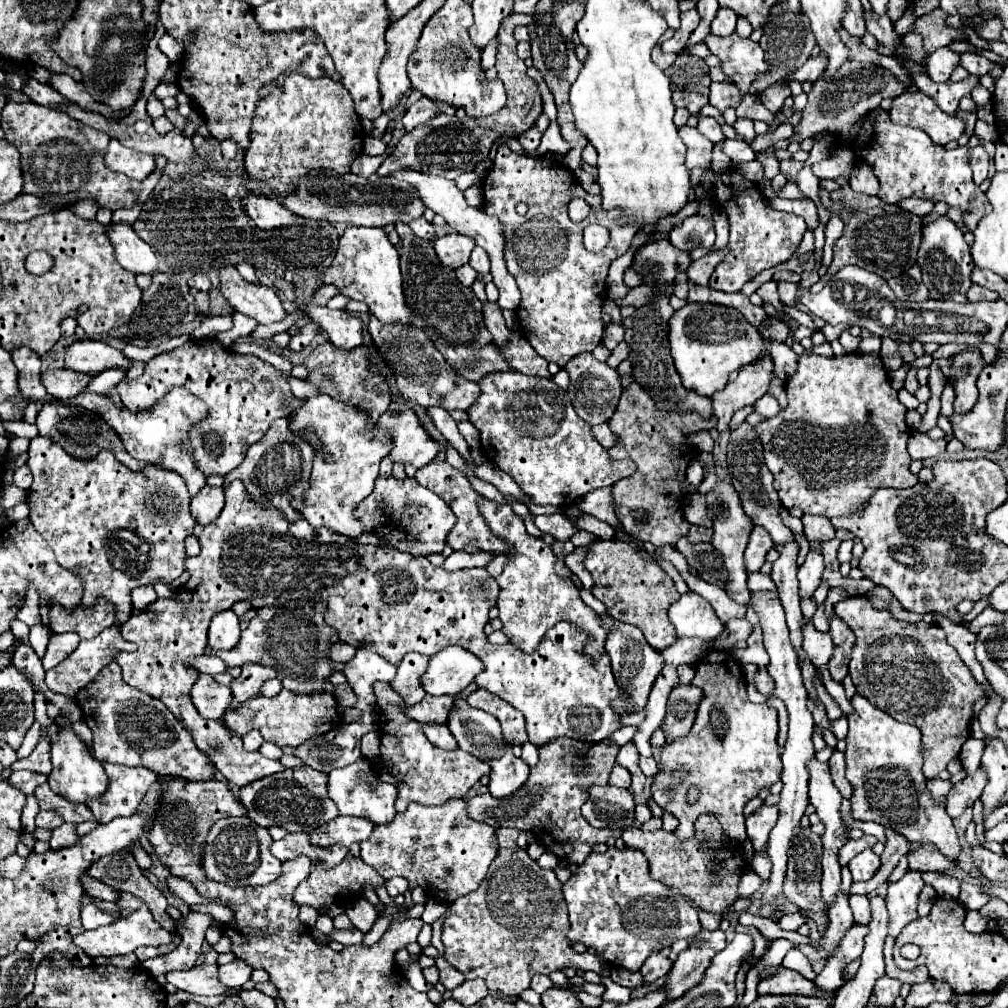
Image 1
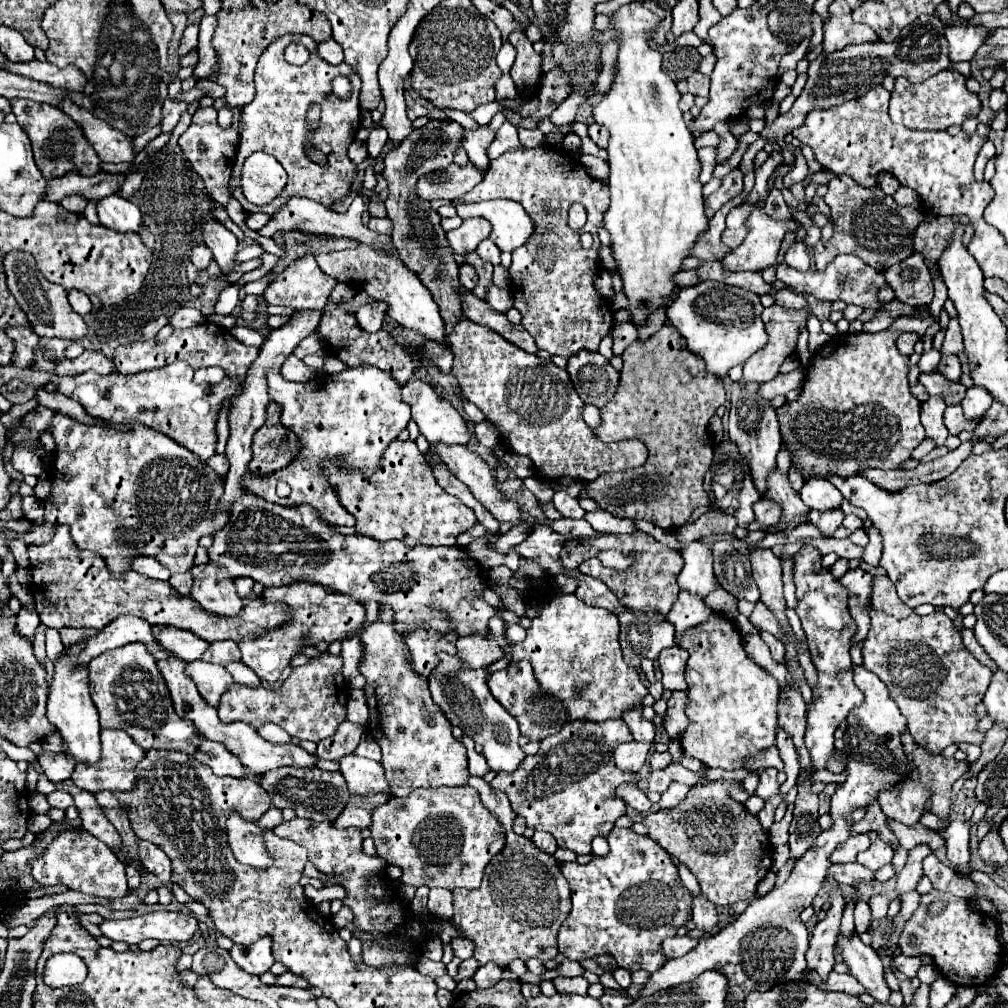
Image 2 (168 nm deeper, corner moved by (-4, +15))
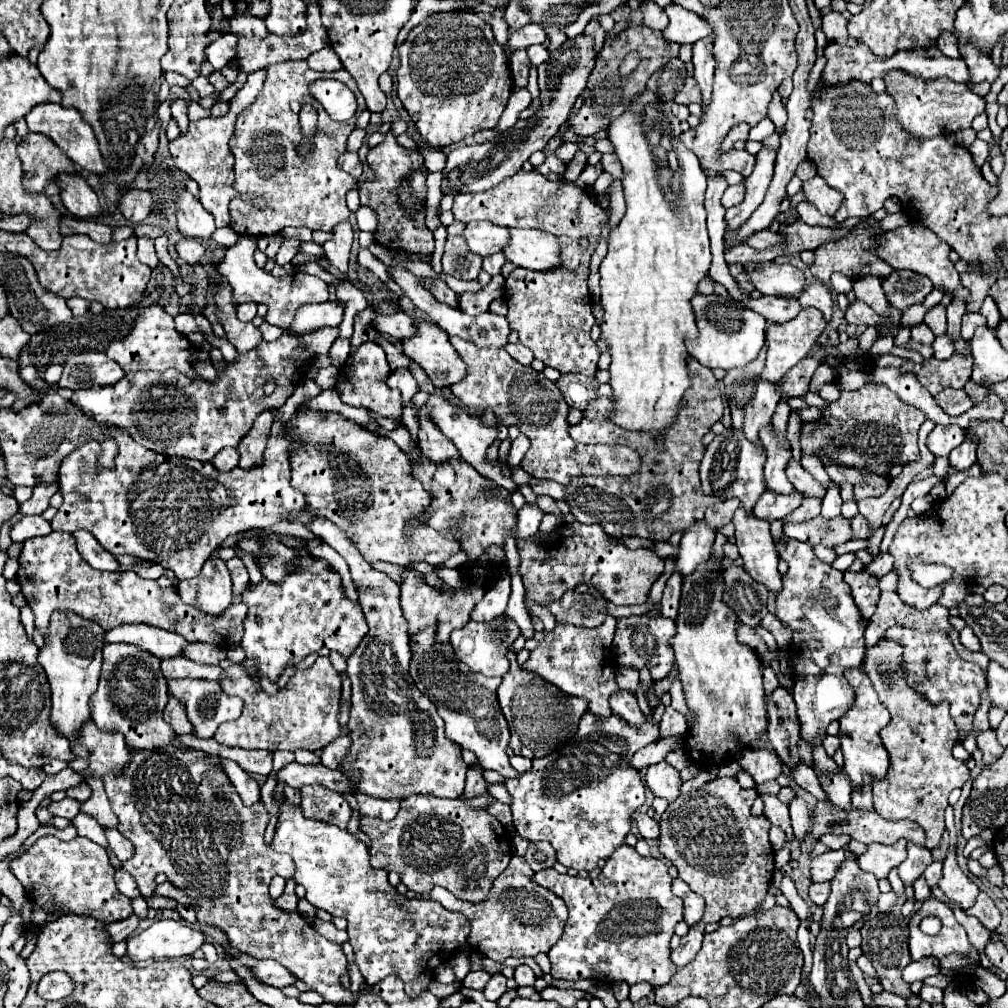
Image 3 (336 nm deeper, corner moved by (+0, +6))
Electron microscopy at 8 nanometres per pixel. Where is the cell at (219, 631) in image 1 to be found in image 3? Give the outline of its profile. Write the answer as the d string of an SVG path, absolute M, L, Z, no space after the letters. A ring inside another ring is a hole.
M220 557L208 559L198 577L178 583L178 595L186 605L204 613L224 613L232 603L232 581L226 563Z

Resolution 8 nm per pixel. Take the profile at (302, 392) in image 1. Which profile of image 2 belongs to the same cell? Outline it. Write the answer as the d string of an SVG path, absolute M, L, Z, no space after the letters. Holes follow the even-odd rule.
M327 356L324 361L324 369L327 374L336 374L346 369L346 366L338 357Z

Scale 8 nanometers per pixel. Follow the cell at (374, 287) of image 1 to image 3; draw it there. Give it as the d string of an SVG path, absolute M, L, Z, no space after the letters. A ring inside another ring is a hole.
M416 309L404 311L404 313L414 319L416 333L414 333L412 337L408 337L406 341L402 341L402 351L426 371L426 375L430 377L430 381L432 381L436 387L450 387L450 385L462 381L462 377L466 375L466 365L464 365L464 361L458 357L458 353L454 351L454 347L450 345L448 335L446 335L438 325L422 319L422 317L416 313Z

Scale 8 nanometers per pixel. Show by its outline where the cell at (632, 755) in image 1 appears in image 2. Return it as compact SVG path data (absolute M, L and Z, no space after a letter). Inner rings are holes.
M642 706L632 708L622 714L622 720L628 724L634 740L638 742L654 742L654 724L642 716Z

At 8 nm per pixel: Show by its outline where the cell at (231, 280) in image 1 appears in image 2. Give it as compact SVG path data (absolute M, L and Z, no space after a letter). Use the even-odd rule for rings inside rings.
M210 214L202 216L202 234L204 234L204 242L212 250L214 260L218 262L222 274L232 272L236 266L234 256L238 252L236 236L230 230L226 230L218 220L214 220Z

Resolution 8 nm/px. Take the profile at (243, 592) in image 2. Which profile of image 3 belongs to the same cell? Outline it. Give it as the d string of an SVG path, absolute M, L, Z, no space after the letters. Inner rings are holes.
M232 557L226 565L228 565L228 571L232 575L232 591L238 597L244 593L244 589L248 589L248 571L246 571L240 557Z

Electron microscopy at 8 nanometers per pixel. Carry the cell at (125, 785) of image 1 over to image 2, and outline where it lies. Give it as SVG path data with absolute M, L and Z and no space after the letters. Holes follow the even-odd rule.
M104 728L100 732L100 744L102 744L100 762L78 764L74 774L72 774L74 784L86 792L100 792L100 790L124 790L126 792L126 790L130 790L134 786L134 780L136 780L136 772L132 766L136 766L144 758L144 750L138 748L126 732L110 730L110 728Z

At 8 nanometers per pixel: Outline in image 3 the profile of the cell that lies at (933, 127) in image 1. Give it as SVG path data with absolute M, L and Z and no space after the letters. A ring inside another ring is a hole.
M890 71L884 81L886 93L890 93L898 109L896 121L902 125L906 133L910 133L916 139L932 139L942 133L956 133L960 129L970 127L974 117L984 113L984 99L972 93L966 83L954 83L946 77L924 81L902 71Z

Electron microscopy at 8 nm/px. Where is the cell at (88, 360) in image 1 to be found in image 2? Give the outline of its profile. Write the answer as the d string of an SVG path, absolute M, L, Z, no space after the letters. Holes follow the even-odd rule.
M12 250L4 256L4 272L8 278L8 290L16 298L16 302L22 306L22 312L30 320L32 330L38 336L48 336L48 338L66 338L66 340L80 340L88 334L88 326L82 322L82 316L76 314L70 308L68 294L62 286L50 284L36 268L36 260L30 252L22 250Z

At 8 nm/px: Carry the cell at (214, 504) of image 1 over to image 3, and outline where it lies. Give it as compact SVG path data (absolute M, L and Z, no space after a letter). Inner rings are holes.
M234 447L222 449L222 451L212 459L212 463L216 465L218 471L230 471L230 469L234 469L234 467L238 465L238 451L236 451Z

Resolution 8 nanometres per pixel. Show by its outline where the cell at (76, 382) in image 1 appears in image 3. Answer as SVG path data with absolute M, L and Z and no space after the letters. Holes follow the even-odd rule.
M78 353L64 363L58 387L80 389L88 385L114 385L122 377L124 371L116 361L110 361L96 353Z

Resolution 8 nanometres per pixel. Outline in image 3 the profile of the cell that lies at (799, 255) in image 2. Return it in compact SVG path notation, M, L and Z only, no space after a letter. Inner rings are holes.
M770 229L762 231L762 233L754 233L746 245L754 247L754 249L764 249L764 247L774 247L774 245L786 245L786 239L780 233L772 233Z

